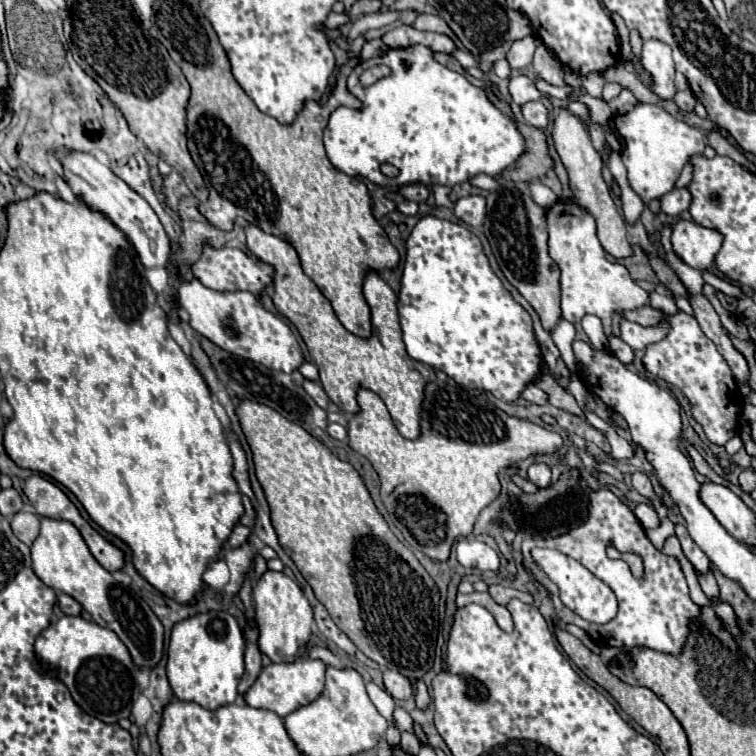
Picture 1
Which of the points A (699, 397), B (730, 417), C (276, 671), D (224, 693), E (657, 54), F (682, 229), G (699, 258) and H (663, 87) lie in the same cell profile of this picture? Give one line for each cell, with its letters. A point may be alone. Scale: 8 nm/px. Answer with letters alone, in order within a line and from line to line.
A B
C
D
E H
F G

